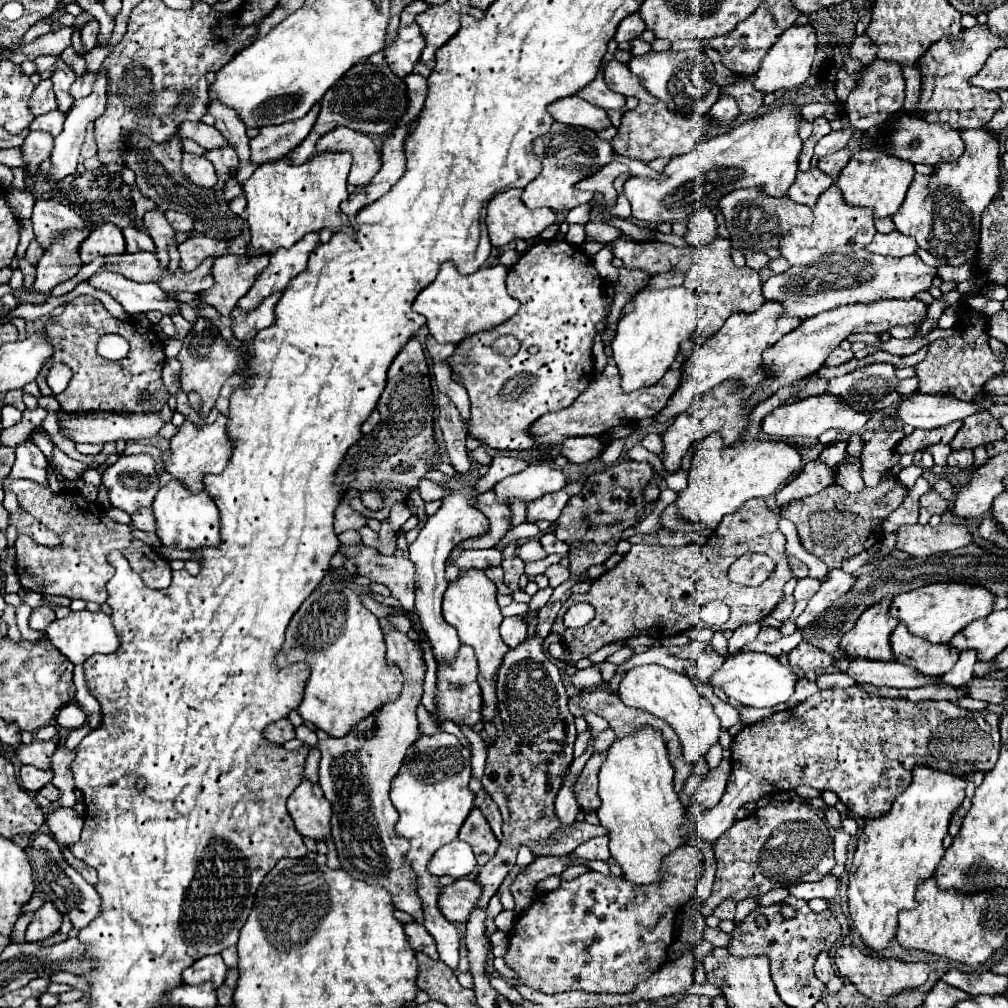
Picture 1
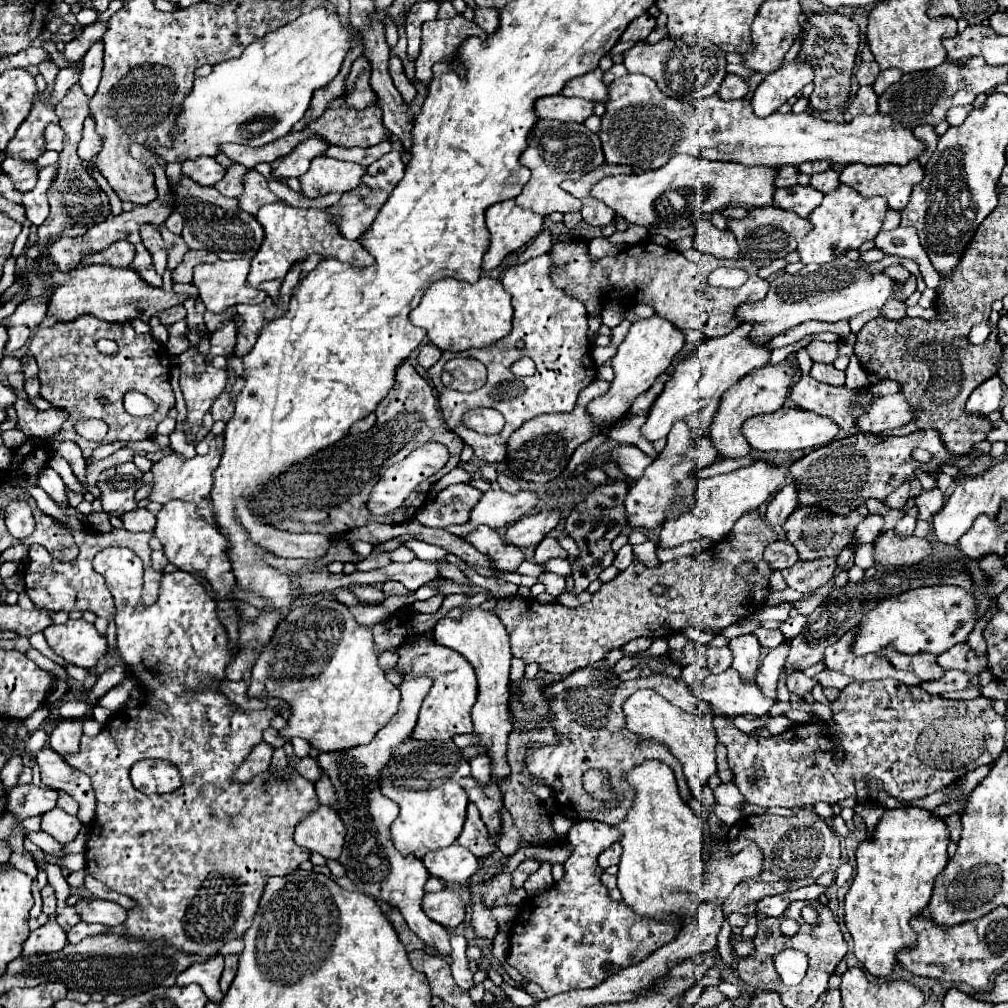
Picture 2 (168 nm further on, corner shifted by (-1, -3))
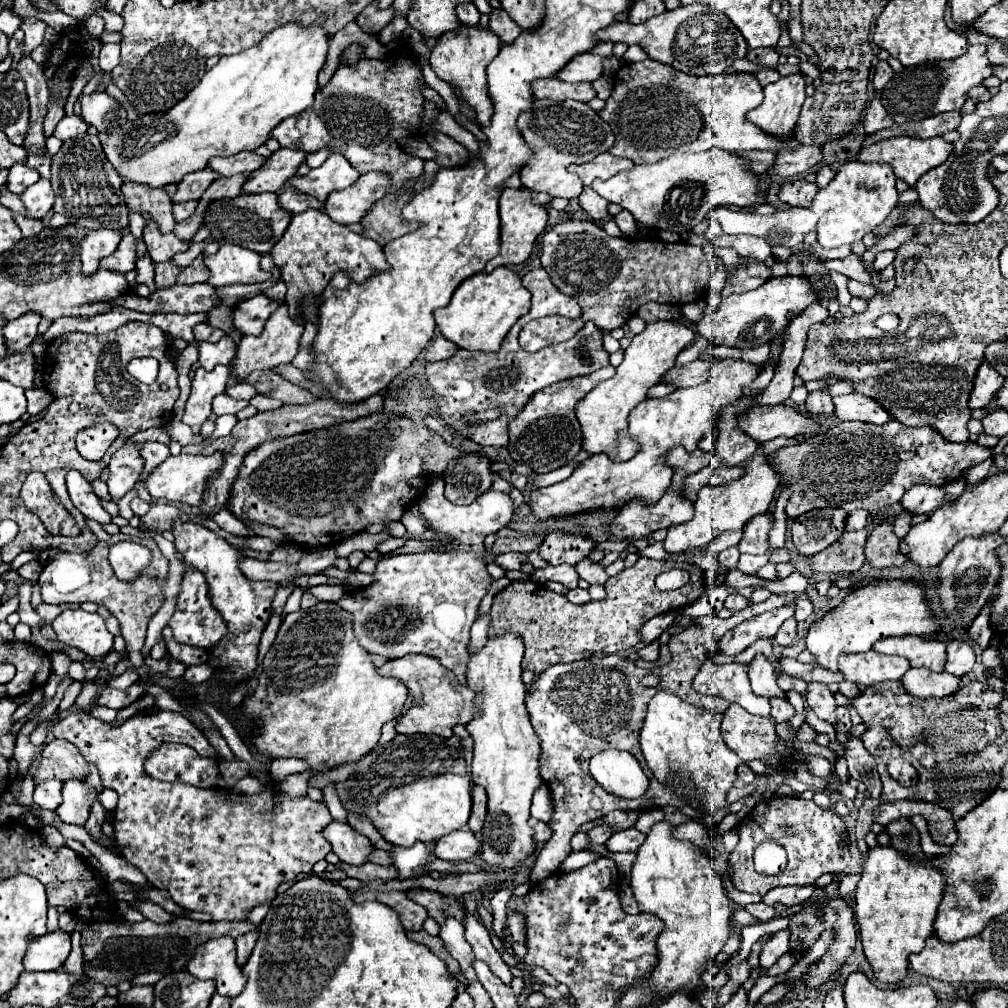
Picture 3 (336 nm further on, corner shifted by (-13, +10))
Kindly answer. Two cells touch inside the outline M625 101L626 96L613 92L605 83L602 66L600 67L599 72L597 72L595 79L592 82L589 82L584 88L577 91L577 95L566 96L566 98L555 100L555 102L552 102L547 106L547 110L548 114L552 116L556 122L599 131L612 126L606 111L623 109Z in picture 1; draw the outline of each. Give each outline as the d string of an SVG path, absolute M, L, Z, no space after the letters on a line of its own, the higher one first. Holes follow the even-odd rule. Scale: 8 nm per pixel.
M603 66L600 67L595 79L589 82L584 88L577 91L577 95L583 100L592 102L595 106L599 105L600 108L604 108L606 111L623 109L626 101L626 96L613 92L605 83Z
M579 95L566 96L566 98L555 100L547 106L547 110L554 121L569 126L578 126L593 131L612 126L604 108L581 99Z

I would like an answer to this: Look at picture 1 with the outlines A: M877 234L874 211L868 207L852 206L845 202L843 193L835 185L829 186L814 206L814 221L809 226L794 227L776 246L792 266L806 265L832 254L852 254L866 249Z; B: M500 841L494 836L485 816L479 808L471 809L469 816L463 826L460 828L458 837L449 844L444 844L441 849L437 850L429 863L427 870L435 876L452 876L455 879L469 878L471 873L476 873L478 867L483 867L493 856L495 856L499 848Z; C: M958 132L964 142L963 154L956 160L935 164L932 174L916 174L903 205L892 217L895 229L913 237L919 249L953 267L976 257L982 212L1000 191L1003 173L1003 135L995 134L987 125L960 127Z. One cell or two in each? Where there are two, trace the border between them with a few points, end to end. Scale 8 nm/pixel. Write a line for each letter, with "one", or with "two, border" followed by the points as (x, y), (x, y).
A: one
B: two, border (457, 837), (470, 846), (478, 866)
C: one

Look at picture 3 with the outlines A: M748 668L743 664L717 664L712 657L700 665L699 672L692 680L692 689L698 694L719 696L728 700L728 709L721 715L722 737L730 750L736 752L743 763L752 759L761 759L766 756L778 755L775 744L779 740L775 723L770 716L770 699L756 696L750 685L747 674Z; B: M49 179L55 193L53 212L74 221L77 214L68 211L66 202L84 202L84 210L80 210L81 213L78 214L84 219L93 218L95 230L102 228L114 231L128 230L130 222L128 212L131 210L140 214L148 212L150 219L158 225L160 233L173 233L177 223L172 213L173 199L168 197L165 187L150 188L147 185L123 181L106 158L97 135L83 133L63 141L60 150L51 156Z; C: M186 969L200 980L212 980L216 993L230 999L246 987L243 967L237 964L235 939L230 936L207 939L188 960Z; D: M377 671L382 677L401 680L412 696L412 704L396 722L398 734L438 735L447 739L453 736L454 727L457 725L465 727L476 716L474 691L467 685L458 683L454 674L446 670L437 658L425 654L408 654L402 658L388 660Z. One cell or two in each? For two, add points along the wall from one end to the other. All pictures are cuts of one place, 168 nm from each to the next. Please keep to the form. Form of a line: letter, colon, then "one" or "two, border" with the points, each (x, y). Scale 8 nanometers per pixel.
A: two, border (731, 703), (737, 703), (754, 715), (768, 717)
B: two, border (123, 181), (120, 191), (129, 210)
C: one
D: one

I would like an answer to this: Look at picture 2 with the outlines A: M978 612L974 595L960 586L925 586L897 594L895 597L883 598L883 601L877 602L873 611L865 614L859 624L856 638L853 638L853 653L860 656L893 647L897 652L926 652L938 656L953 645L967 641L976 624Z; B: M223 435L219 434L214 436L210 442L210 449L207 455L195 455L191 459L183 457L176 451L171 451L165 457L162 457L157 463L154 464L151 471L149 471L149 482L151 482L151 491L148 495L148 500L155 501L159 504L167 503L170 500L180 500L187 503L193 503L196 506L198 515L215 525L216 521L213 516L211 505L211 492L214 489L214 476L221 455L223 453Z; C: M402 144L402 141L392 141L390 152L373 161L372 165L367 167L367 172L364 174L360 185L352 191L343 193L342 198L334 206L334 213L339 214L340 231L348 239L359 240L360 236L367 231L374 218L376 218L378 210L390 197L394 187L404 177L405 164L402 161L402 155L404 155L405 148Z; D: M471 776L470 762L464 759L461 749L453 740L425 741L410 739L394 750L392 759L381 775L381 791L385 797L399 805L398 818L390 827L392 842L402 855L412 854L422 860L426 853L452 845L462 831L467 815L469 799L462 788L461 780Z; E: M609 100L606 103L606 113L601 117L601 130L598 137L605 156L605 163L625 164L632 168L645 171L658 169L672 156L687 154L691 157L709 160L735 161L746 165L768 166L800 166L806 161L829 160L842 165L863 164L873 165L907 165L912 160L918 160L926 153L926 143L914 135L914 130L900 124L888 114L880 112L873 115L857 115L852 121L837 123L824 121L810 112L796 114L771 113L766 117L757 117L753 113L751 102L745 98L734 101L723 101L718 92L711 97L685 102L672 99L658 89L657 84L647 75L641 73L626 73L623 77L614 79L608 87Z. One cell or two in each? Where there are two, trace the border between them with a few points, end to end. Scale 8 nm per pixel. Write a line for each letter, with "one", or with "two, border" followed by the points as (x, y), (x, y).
A: one
B: one
C: one
D: one
E: one

